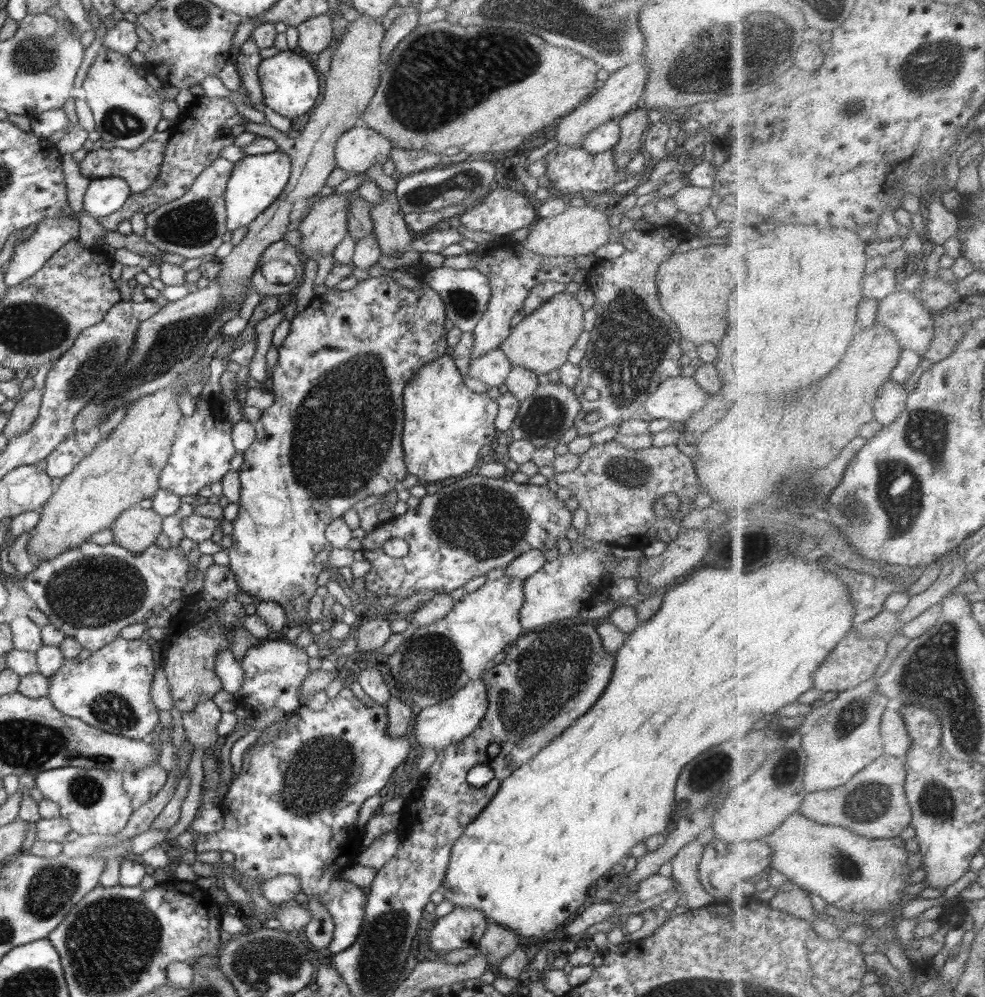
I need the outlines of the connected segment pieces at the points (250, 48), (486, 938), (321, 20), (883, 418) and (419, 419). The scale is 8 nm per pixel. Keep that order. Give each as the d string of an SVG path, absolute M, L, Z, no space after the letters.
M246 39L240 47L241 56L236 58L234 65L242 79L242 93L246 93L249 97L249 106L256 106L258 102L263 101L263 93L261 83L259 82L258 66L262 62L260 55L260 47L254 43L254 39Z
M489 920L487 924L486 931L476 946L481 953L486 955L488 966L497 973L500 961L521 944L518 942L518 933L514 933L512 929L496 921Z
M320 15L301 22L298 26L298 51L314 58L328 48L333 40L332 19Z
M890 379L881 388L875 404L875 414L886 427L894 424L900 415L907 409L911 393L907 386Z
M444 355L420 367L403 392L401 445L408 473L418 476L423 484L434 484L437 480L471 474L478 459L482 458L480 448L491 444L500 433L495 426L498 407L498 403L486 391L475 393L464 384L462 373L450 356Z

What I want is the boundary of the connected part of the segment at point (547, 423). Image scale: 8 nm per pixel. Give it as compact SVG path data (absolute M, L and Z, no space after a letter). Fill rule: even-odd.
M559 382L540 384L538 389L530 397L520 402L519 411L508 430L511 440L528 440L535 448L548 444L551 440L556 440L562 436L574 424L574 420L582 406L574 389L564 386Z

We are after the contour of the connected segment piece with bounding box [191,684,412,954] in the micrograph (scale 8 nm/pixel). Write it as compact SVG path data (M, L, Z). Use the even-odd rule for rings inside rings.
M347 684L340 690L337 696L330 698L328 702L326 702L322 710L312 710L306 705L302 705L296 709L295 712L296 713L286 721L286 725L282 727L282 731L276 733L278 737L272 737L272 741L262 743L262 745L254 743L245 750L243 754L242 770L232 779L228 792L224 795L219 804L220 810L222 811L222 818L224 818L224 826L215 834L196 835L194 845L191 849L197 853L212 852L212 850L216 850L220 853L231 851L232 854L234 854L234 861L231 866L233 866L234 870L243 875L248 875L248 877L252 877L252 879L265 881L280 875L294 875L294 877L298 877L298 879L300 879L298 883L300 883L301 892L305 893L307 896L316 896L328 909L330 915L332 915L332 920L334 921L333 937L327 948L331 954L336 954L341 953L343 950L348 950L348 948L354 944L354 940L358 938L358 934L360 934L362 918L364 918L364 912L366 912L366 889L342 878L342 874L344 874L347 868L356 866L360 850L362 850L360 846L362 846L364 834L360 832L360 829L358 829L356 825L358 810L360 810L360 806L362 806L366 798L370 798L370 796L374 796L375 794L380 794L380 790L388 784L392 772L394 772L398 766L400 767L405 764L406 757L410 750L412 750L412 742L410 742L410 738L405 734L392 737L392 735L388 733L388 729L386 729L388 728L388 725L386 725L388 724L388 715L386 714L385 706L378 702L372 702L371 704L362 702L362 700L354 696Z

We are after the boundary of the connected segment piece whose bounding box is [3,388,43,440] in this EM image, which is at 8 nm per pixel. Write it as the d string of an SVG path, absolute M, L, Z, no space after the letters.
M33 388L23 393L22 397L14 409L8 414L8 423L4 427L3 433L8 440L18 433L30 430L30 426L38 419L43 392Z

